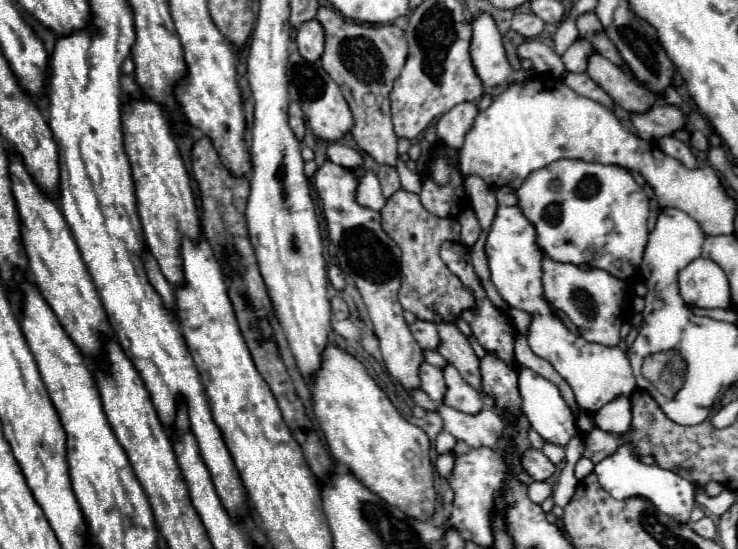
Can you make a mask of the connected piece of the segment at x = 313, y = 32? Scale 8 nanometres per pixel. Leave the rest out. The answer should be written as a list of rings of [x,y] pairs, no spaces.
[[[311,19],[303,25],[299,25],[297,29],[297,49],[299,55],[303,55],[303,59],[307,59],[309,63],[317,61],[323,53],[323,27],[317,19]]]

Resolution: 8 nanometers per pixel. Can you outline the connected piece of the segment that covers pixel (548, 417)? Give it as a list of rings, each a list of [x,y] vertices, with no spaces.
[[[523,367],[519,371],[519,393],[521,393],[521,411],[525,413],[525,417],[529,419],[531,427],[545,439],[545,441],[551,441],[551,443],[557,443],[557,445],[567,445],[569,439],[575,435],[575,419],[567,407],[567,403],[563,401],[559,389],[543,379],[541,375],[535,375],[535,371]]]

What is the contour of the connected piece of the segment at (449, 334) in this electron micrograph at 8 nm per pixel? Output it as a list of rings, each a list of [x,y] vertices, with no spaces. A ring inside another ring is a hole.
[[[437,323],[439,329],[439,353],[461,373],[461,377],[481,395],[483,405],[489,409],[495,409],[495,399],[487,395],[481,387],[481,371],[479,371],[479,359],[471,349],[469,339],[451,323]]]

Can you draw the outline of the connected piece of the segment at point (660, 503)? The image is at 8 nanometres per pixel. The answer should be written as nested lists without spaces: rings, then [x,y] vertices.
[[[625,441],[623,445],[617,447],[617,451],[603,461],[595,465],[595,475],[599,479],[599,485],[615,499],[629,499],[629,497],[645,497],[649,499],[659,511],[669,515],[671,519],[679,523],[687,523],[689,515],[695,507],[695,489],[689,481],[679,477],[673,471],[655,467],[655,465],[645,465],[639,455],[635,453],[635,447],[631,441]]]

